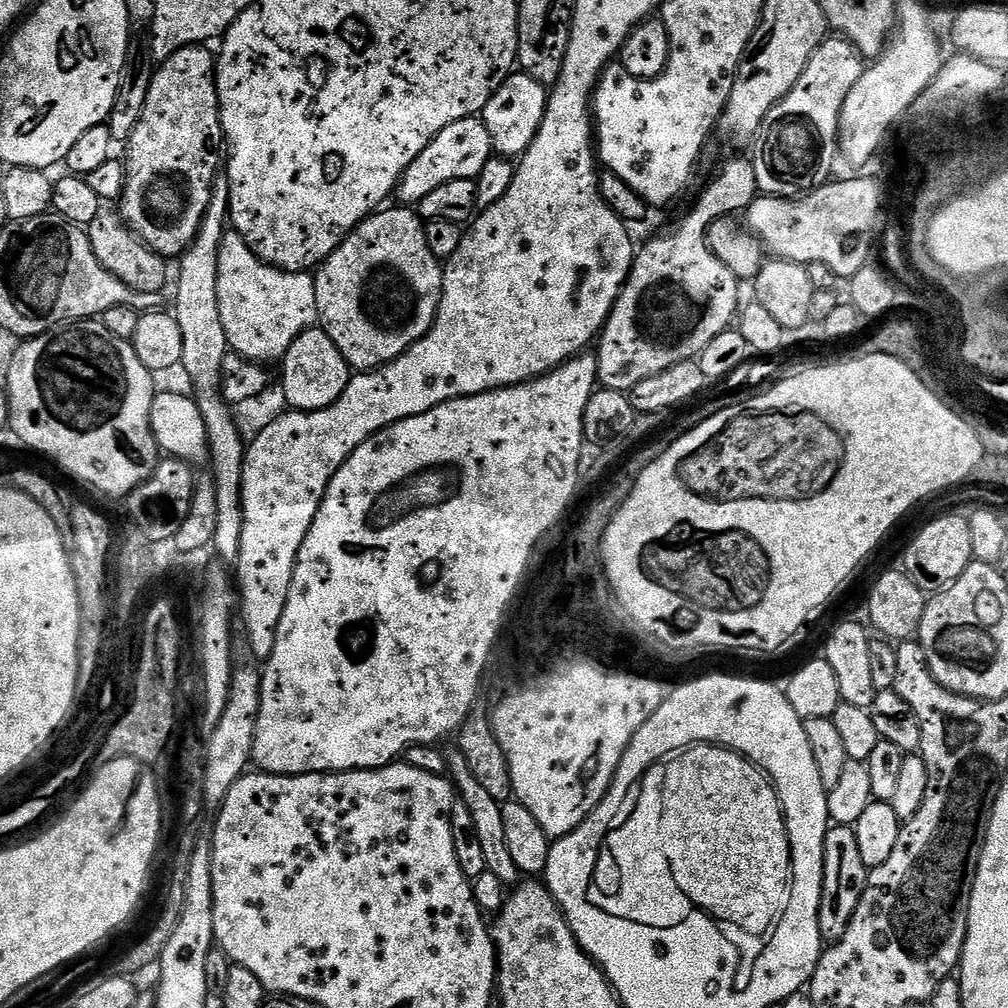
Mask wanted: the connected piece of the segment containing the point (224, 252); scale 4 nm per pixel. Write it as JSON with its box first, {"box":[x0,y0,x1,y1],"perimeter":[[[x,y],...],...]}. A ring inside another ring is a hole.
{"box":[218,230,317,366],"perimeter":[[[234,230],[225,231],[218,250],[218,314],[222,314],[222,326],[226,330],[231,351],[237,352],[245,360],[254,360],[265,366],[271,365],[271,360],[283,361],[286,350],[294,346],[294,338],[317,323],[316,277],[311,271],[286,272],[283,268],[259,260],[242,234]]]}

